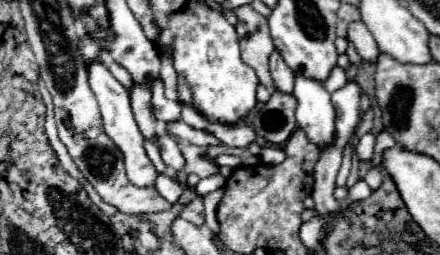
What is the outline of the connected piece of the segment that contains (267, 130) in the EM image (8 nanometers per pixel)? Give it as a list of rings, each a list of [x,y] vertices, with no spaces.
[[[273,92],[271,100],[263,106],[257,106],[247,120],[259,138],[271,144],[283,144],[297,128],[295,122],[295,98],[291,94]]]

